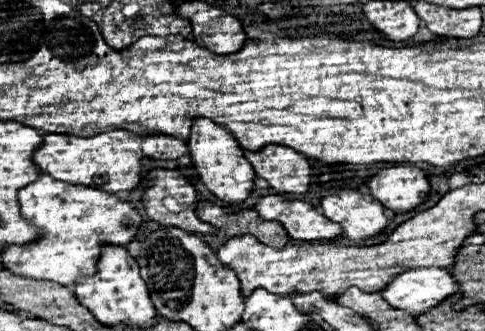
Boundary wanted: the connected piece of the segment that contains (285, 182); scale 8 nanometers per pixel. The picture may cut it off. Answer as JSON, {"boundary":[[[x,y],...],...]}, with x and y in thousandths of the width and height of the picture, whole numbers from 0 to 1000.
{"boundary":[[[555,435],[530,459],[509,453],[505,477],[522,495],[534,538],[546,538],[559,568],[592,586],[629,586],[637,568],[641,508],[629,471],[604,447]]]}

